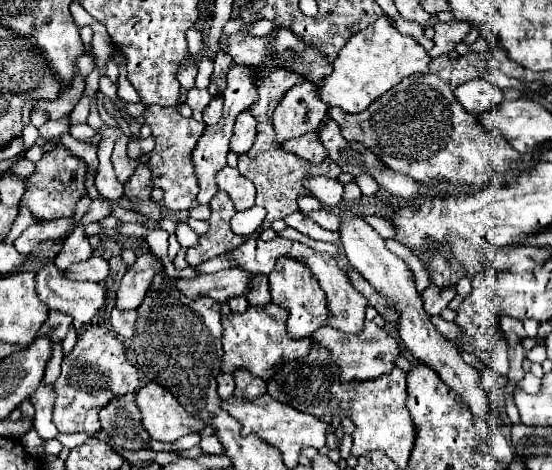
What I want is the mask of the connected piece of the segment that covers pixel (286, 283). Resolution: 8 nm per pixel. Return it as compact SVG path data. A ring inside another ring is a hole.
M278 259L274 271L268 275L268 279L270 279L272 301L290 311L290 317L286 323L290 337L294 337L294 339L310 337L318 327L326 325L326 317L328 317L326 295L320 289L318 279L314 279L312 271L300 259Z

